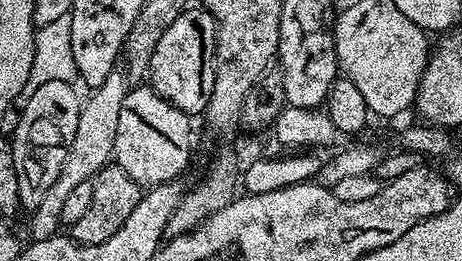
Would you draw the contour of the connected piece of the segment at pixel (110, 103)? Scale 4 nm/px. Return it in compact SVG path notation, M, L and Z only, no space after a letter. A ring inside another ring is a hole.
M119 68L111 71L105 82L97 89L94 89L84 102L80 105L77 122L77 131L74 134L73 145L69 154L66 155L65 163L61 168L61 173L57 176L53 185L45 192L41 203L32 213L30 213L29 226L30 237L34 240L44 240L47 237L56 235L62 227L61 211L65 206L68 195L78 183L93 180L96 173L110 163L114 155L118 119L121 114L121 105L129 91L129 81L126 73Z

